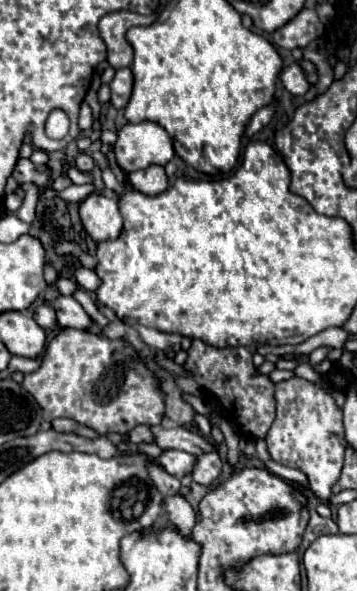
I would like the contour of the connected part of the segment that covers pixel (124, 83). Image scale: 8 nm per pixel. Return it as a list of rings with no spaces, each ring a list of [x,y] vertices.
[[[119,68],[109,86],[111,86],[111,104],[115,108],[125,108],[125,104],[129,102],[131,90],[133,90],[131,68]]]

